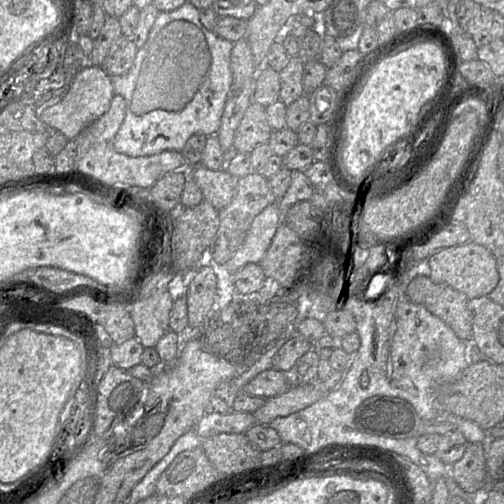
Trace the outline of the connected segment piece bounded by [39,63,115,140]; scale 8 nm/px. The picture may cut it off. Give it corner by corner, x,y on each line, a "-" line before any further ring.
87,63
76,73
60,99
40,109
39,118
49,130
62,133
68,140
74,140
84,128
108,110
114,95
111,76
100,66

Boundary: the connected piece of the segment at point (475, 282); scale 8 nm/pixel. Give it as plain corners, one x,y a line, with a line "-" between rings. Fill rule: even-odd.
471,241
444,248
431,255
426,263
425,272
433,281
464,293
468,299
488,296
499,281
497,263
493,254
486,247

